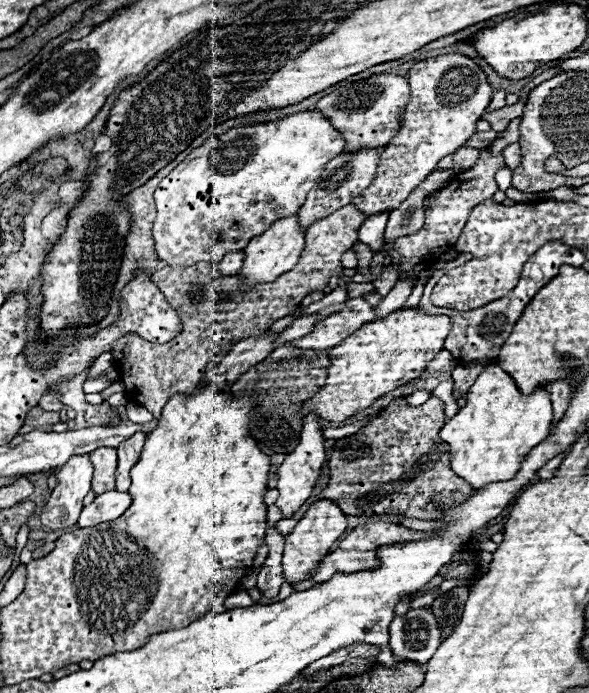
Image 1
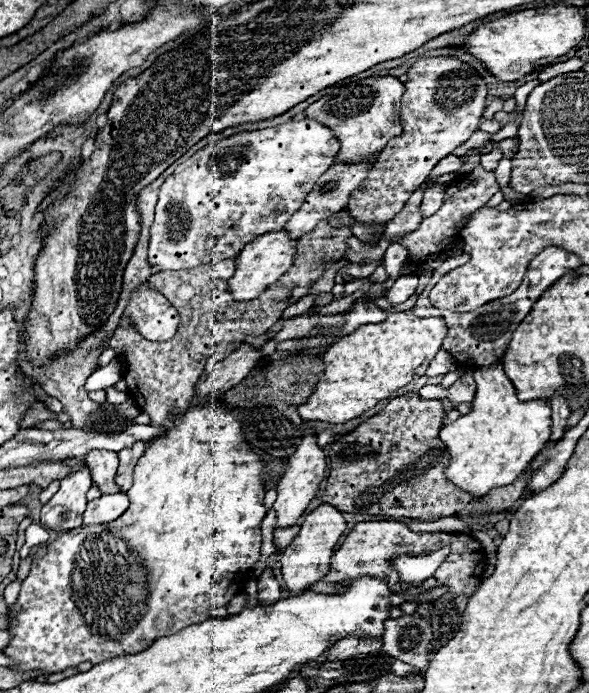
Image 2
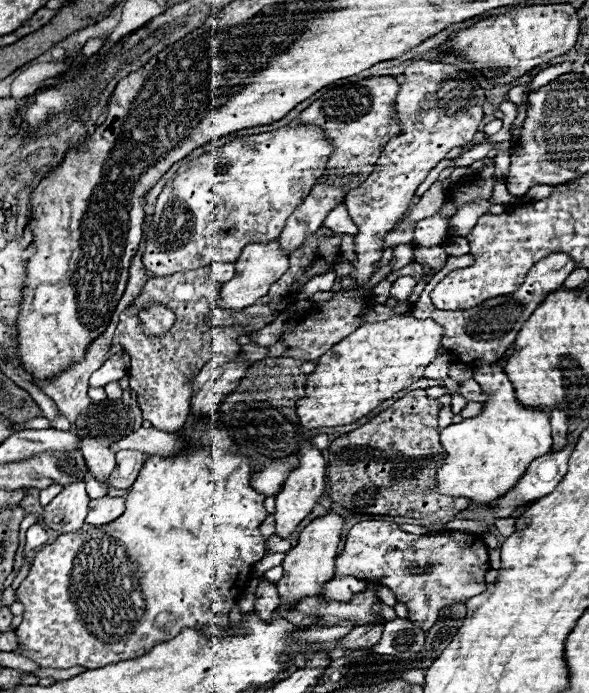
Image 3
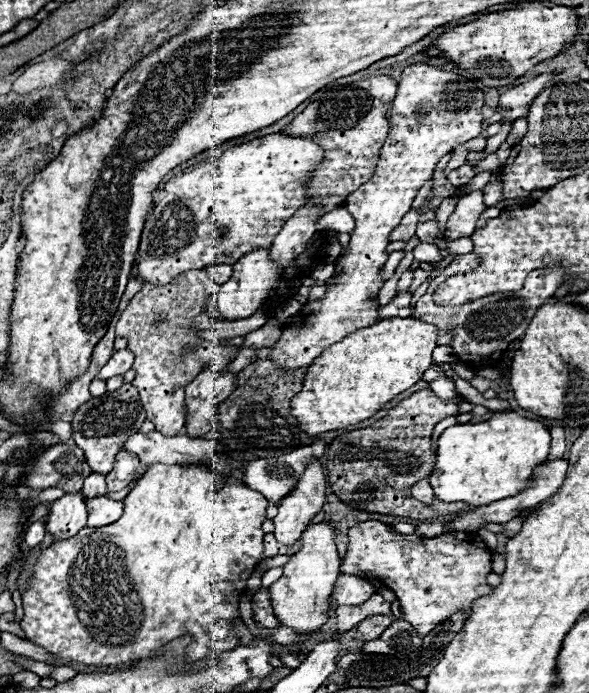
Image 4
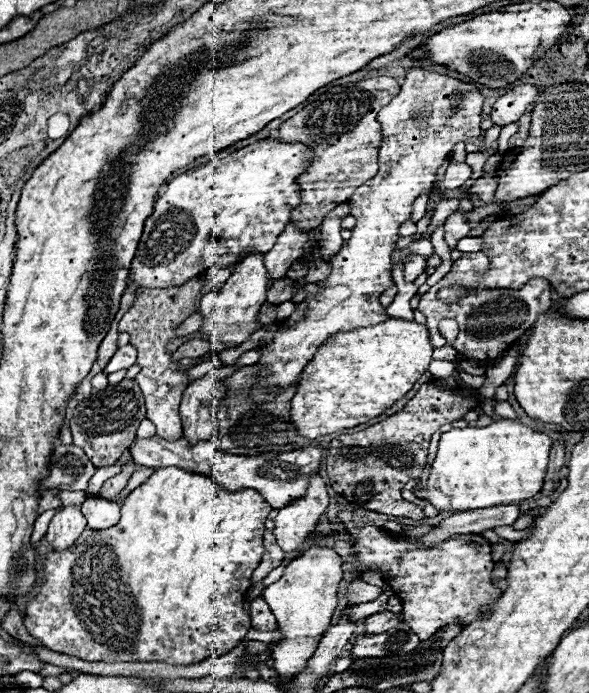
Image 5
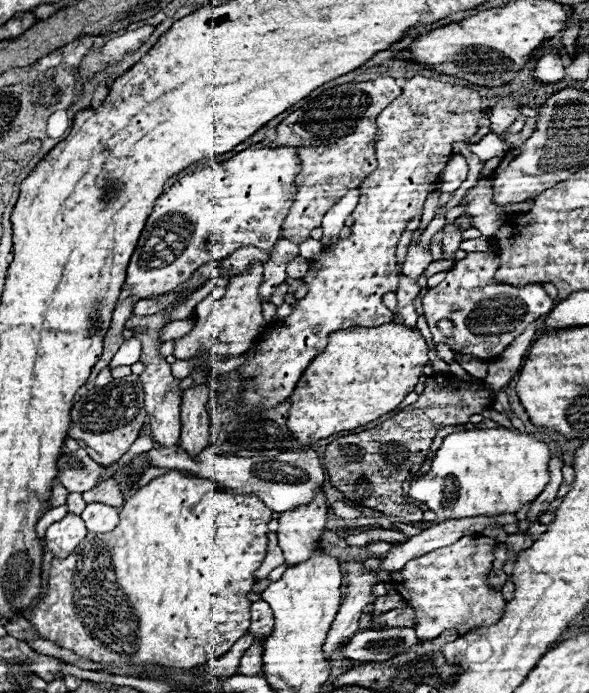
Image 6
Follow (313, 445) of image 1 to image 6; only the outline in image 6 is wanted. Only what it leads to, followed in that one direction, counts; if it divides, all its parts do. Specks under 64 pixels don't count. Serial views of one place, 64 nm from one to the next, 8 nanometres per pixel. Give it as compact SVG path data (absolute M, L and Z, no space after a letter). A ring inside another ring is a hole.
M318 492L308 506L300 506L278 516L278 544L284 552L284 564L296 566L306 562L320 550L320 540L326 530L328 502L324 492Z

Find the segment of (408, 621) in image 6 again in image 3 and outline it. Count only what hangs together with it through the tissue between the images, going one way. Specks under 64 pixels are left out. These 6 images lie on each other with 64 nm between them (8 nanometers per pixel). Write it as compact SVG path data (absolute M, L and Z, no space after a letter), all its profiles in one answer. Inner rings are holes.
M382 620L380 624L366 624L366 626L356 626L344 640L342 640L342 646L344 650L352 652L352 650L368 650L370 646L378 644L380 642L380 636L382 636L382 626L384 626L386 620Z

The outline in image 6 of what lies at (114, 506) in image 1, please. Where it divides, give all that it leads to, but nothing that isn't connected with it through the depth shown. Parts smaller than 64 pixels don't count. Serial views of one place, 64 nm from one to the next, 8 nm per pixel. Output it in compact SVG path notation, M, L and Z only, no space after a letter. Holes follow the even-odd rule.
M94 502L86 506L86 510L82 512L82 520L86 522L88 532L104 534L114 530L114 526L118 524L118 508Z

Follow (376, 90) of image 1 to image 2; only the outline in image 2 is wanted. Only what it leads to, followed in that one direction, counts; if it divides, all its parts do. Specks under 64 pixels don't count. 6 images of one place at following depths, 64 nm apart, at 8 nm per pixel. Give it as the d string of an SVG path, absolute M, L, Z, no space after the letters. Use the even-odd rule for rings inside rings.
M394 76L364 78L360 82L334 88L330 94L310 104L304 110L304 116L328 126L338 138L340 152L336 154L334 162L342 162L342 164L374 162L376 158L366 158L366 156L378 154L388 144L388 140L402 134L402 126L400 126L402 92L404 92L404 84Z

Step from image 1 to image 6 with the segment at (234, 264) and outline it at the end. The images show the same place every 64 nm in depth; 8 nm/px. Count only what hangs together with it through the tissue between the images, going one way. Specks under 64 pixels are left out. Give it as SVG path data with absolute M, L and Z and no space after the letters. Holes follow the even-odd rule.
M214 276L204 288L200 288L200 290L196 290L190 298L186 300L186 302L179 306L178 308L175 308L170 317L171 321L174 320L183 320L187 319L192 312L194 312L194 309L197 304L200 304L216 286L226 286L228 284L228 278L222 278L222 276Z

